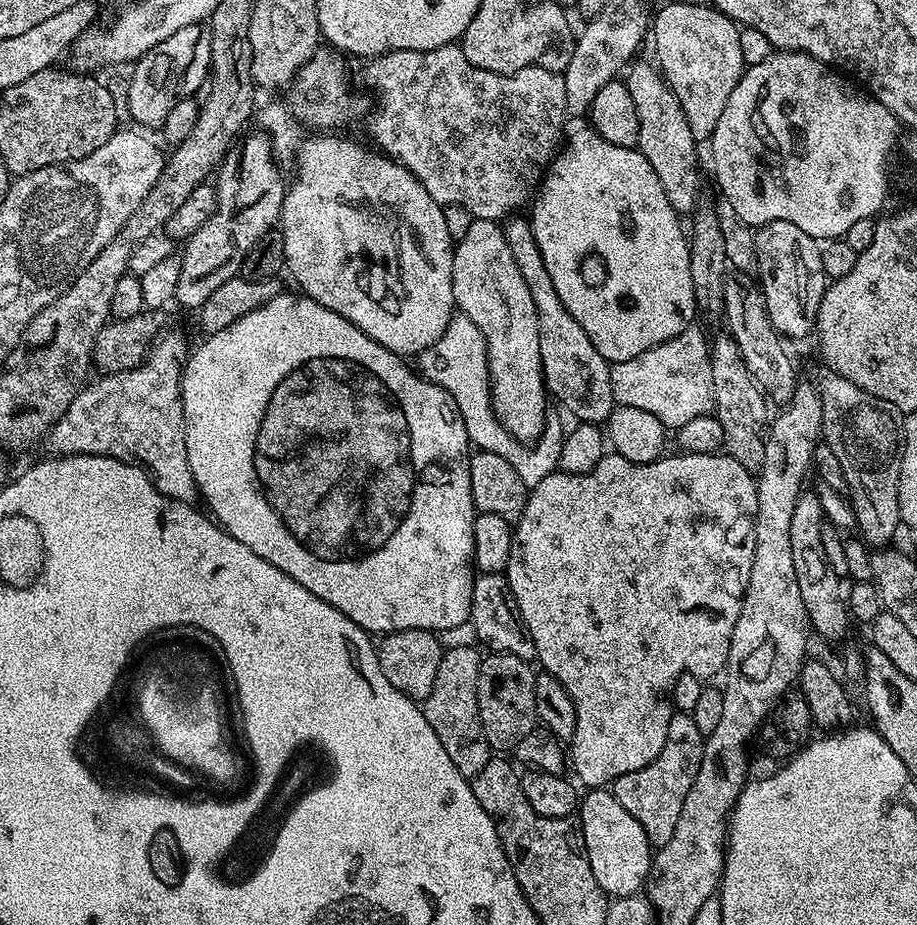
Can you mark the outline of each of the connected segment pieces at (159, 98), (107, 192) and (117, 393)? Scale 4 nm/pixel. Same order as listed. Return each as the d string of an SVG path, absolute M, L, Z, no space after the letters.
M191 24L166 38L166 42L158 42L139 60L135 61L132 77L128 80L128 112L145 129L159 129L164 123L166 114L170 114L174 101L177 99L176 87L184 76L184 71L195 62L196 56L207 61L208 38L200 24Z
M117 130L109 140L102 142L102 146L98 146L98 150L94 150L94 154L81 160L73 160L67 165L71 172L76 172L77 179L88 180L96 185L97 192L100 192L101 219L93 237L92 248L89 248L90 252L102 250L102 246L106 246L106 242L110 242L114 234L122 230L126 218L130 218L130 214L138 210L142 198L150 194L165 166L165 153L160 153L155 142L147 140L143 136L145 133L140 132Z
M165 331L148 349L147 357L143 363L137 365L134 369L128 369L122 373L114 373L112 375L101 375L97 384L89 383L85 385L83 391L75 396L74 402L70 404L67 410L59 417L59 419L48 430L42 445L49 451L49 455L63 458L72 455L90 455L90 456L108 456L114 457L115 460L123 460L126 464L134 464L144 469L149 476L152 477L152 484L163 496L167 496L169 500L177 500L183 504L195 505L198 500L198 489L194 482L194 474L190 470L190 462L186 454L186 442L184 432L184 401L183 401L183 385L182 385L182 365L187 361L190 355L190 347L176 332Z

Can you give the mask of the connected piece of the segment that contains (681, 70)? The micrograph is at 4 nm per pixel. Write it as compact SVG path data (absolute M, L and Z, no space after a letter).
M668 4L657 16L655 14L650 24L650 44L652 40L656 47L658 71L668 89L678 98L682 114L690 126L690 134L698 142L711 141L718 118L722 118L722 110L726 110L726 102L730 102L730 94L734 94L734 86L738 86L746 67L736 21L723 16L717 8L704 4Z

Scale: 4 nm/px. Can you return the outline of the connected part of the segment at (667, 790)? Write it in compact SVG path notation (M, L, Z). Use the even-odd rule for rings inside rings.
M673 711L668 720L666 742L659 754L645 768L630 773L628 777L620 776L610 785L622 807L638 818L653 849L664 848L674 834L674 826L678 826L682 802L686 802L686 794L690 794L690 786L694 786L694 778L698 778L698 770L702 766L705 739L705 729L693 713Z

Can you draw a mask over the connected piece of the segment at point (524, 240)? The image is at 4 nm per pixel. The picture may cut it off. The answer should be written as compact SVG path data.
M527 219L512 220L508 225L503 225L502 231L510 254L514 254L514 262L518 262L518 270L530 290L530 298L534 298L534 310L538 314L538 350L542 354L545 388L564 404L579 423L597 426L605 423L616 407L609 360L594 350L594 342L590 342L586 330L582 330L582 326L574 322L570 310L562 306L562 298L558 298L558 290L554 290L554 282L550 282L546 262L542 262L531 223Z

